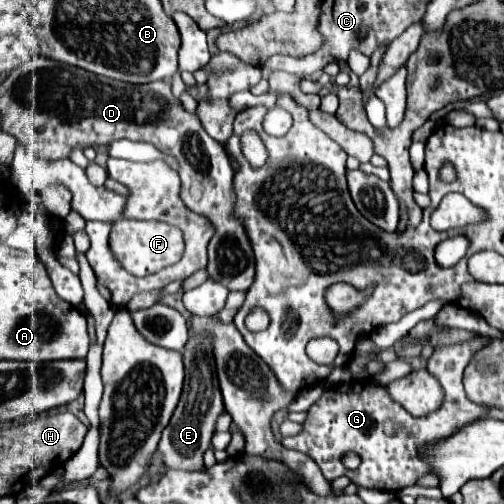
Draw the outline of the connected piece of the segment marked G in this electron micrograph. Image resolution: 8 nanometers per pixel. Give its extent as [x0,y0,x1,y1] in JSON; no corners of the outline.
[282,336,492,492]

